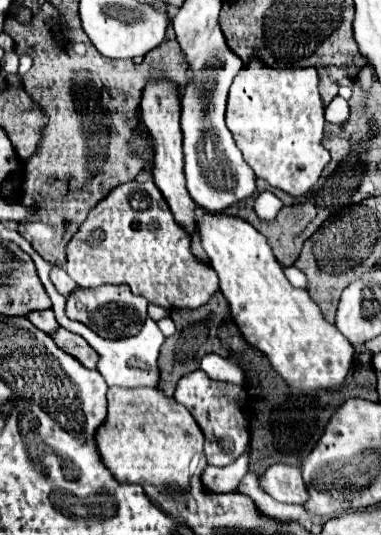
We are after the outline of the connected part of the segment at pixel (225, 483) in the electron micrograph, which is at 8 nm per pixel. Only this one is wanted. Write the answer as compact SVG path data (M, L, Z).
M243 453L235 463L227 465L227 467L211 467L209 465L201 477L201 483L205 485L205 491L209 491L209 493L235 491L247 471L247 465L249 465L249 453Z

